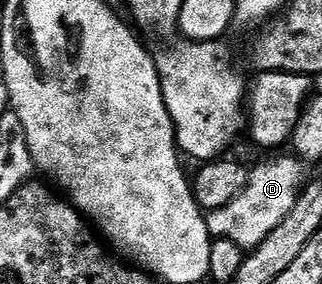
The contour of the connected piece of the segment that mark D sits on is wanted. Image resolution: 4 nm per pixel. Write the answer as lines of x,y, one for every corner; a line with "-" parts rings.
291,156
276,158
253,167
248,184
240,196
232,204
207,213
206,223
210,236
213,239
228,240
243,250
251,250
261,244
295,206
304,185
300,165
301,161

